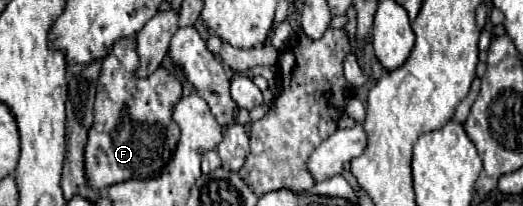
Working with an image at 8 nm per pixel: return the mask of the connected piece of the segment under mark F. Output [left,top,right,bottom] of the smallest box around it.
[85,38,181,190]

